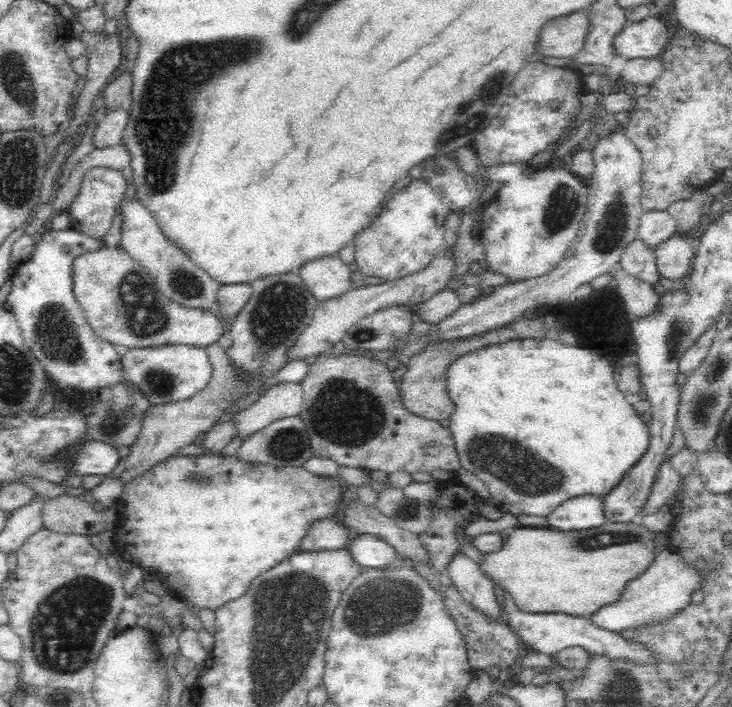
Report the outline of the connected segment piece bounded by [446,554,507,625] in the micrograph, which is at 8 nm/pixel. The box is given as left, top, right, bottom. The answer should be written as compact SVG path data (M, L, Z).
M465 554L458 555L446 569L459 595L488 623L494 623L494 625L507 623L502 605L496 598L494 585L491 579L482 573L478 563Z

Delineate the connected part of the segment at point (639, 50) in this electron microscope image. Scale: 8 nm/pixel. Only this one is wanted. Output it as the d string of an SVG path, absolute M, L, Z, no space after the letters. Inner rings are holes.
M653 12L644 20L634 20L624 25L624 30L614 38L614 49L626 58L650 58L662 56L669 45L668 26Z

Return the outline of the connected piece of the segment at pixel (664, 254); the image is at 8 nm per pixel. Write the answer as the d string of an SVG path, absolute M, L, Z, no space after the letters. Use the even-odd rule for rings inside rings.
M674 235L655 252L658 270L668 280L690 280L697 255L684 236Z

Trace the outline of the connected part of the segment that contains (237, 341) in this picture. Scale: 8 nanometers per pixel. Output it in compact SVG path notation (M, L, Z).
M299 271L264 277L249 285L253 288L253 293L246 306L232 320L230 333L233 346L227 353L240 368L266 373L272 366L282 366L286 348L290 348L292 342L310 324L319 300L312 294Z

